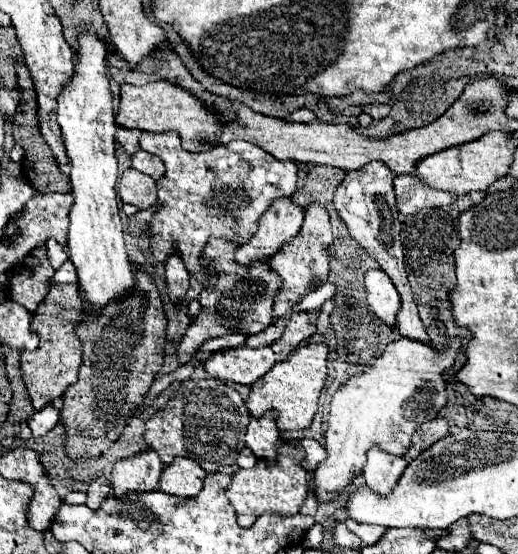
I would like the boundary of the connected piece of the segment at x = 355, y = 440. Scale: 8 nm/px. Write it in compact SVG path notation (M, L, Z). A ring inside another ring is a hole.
M399 339L385 347L367 371L347 379L333 395L325 429L327 457L313 471L313 495L319 503L335 501L347 485L359 477L367 451L379 447L391 455L405 455L415 429L437 417L447 405L443 373L461 349L461 339L451 339L445 351L411 339ZM353 403L353 405L351 405Z

